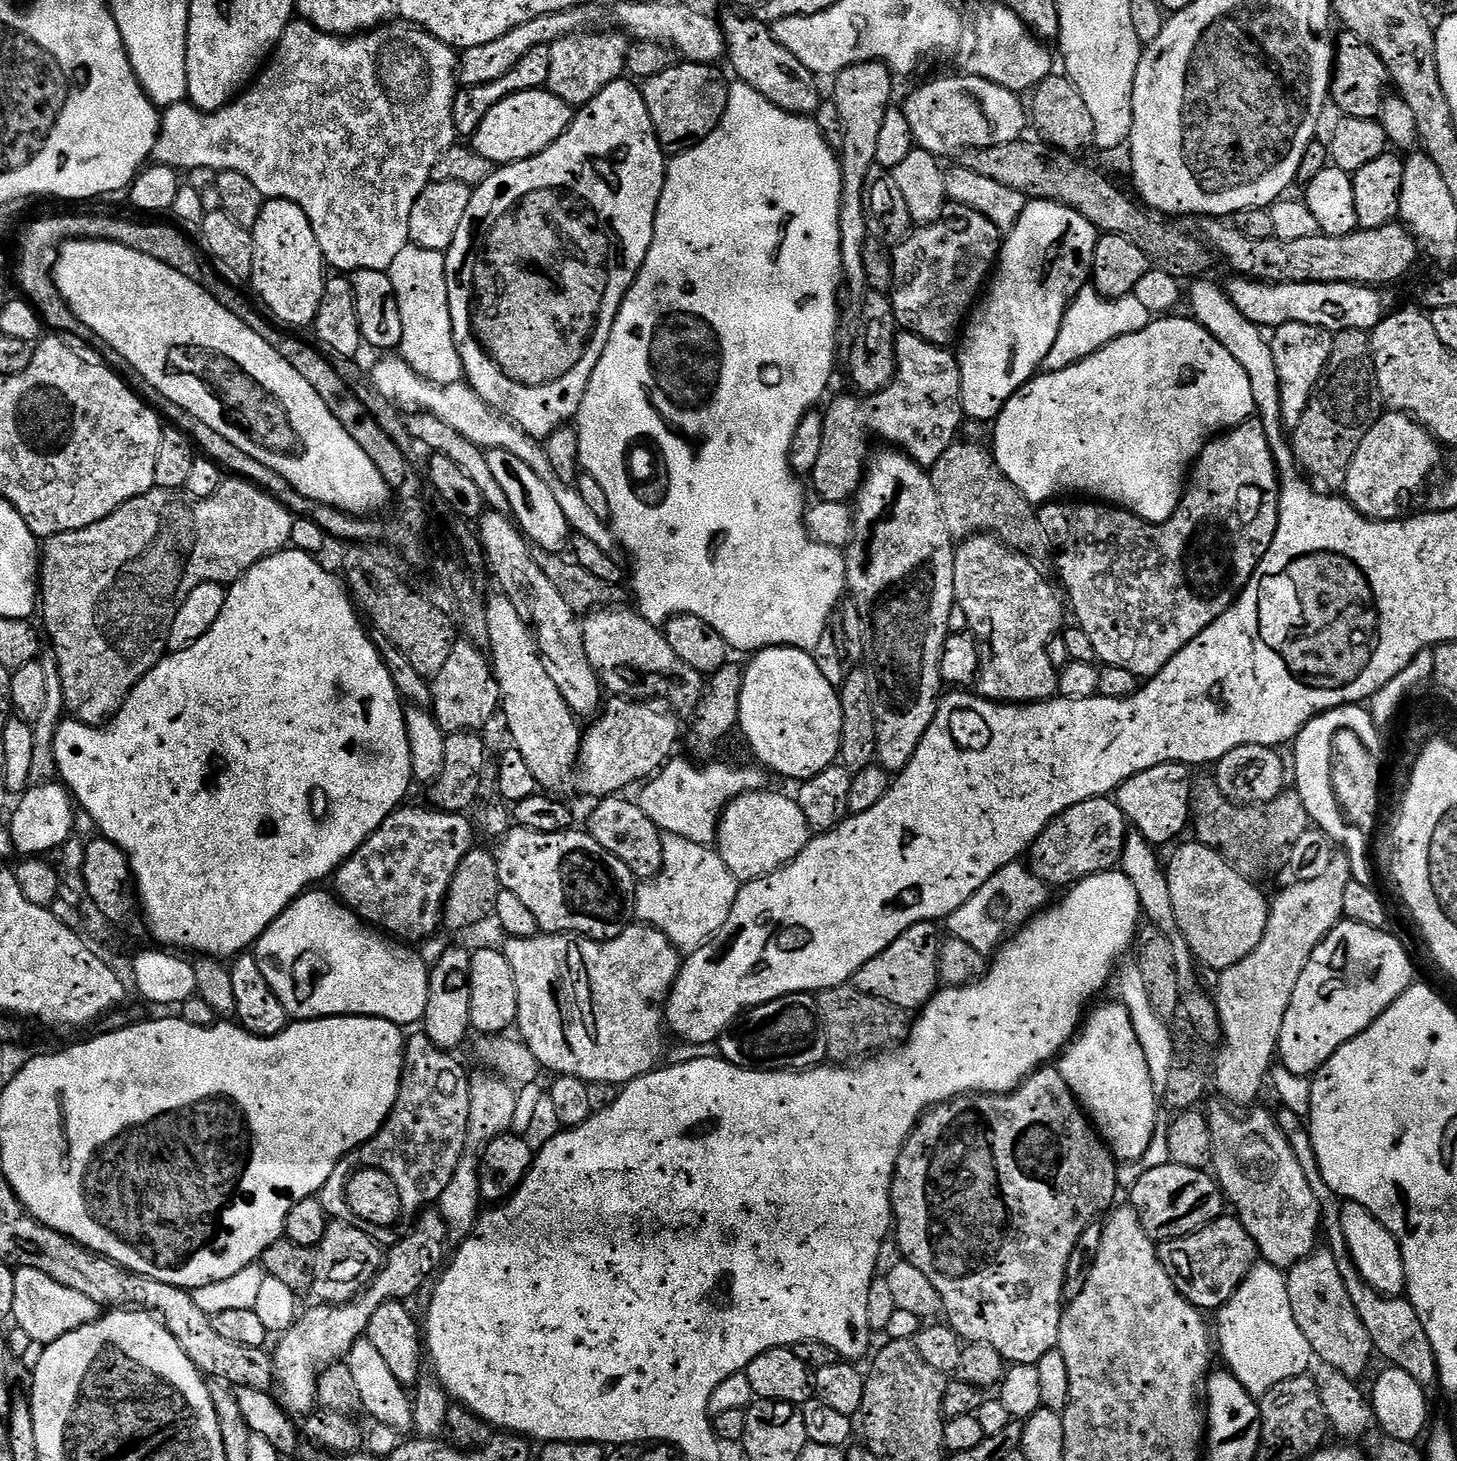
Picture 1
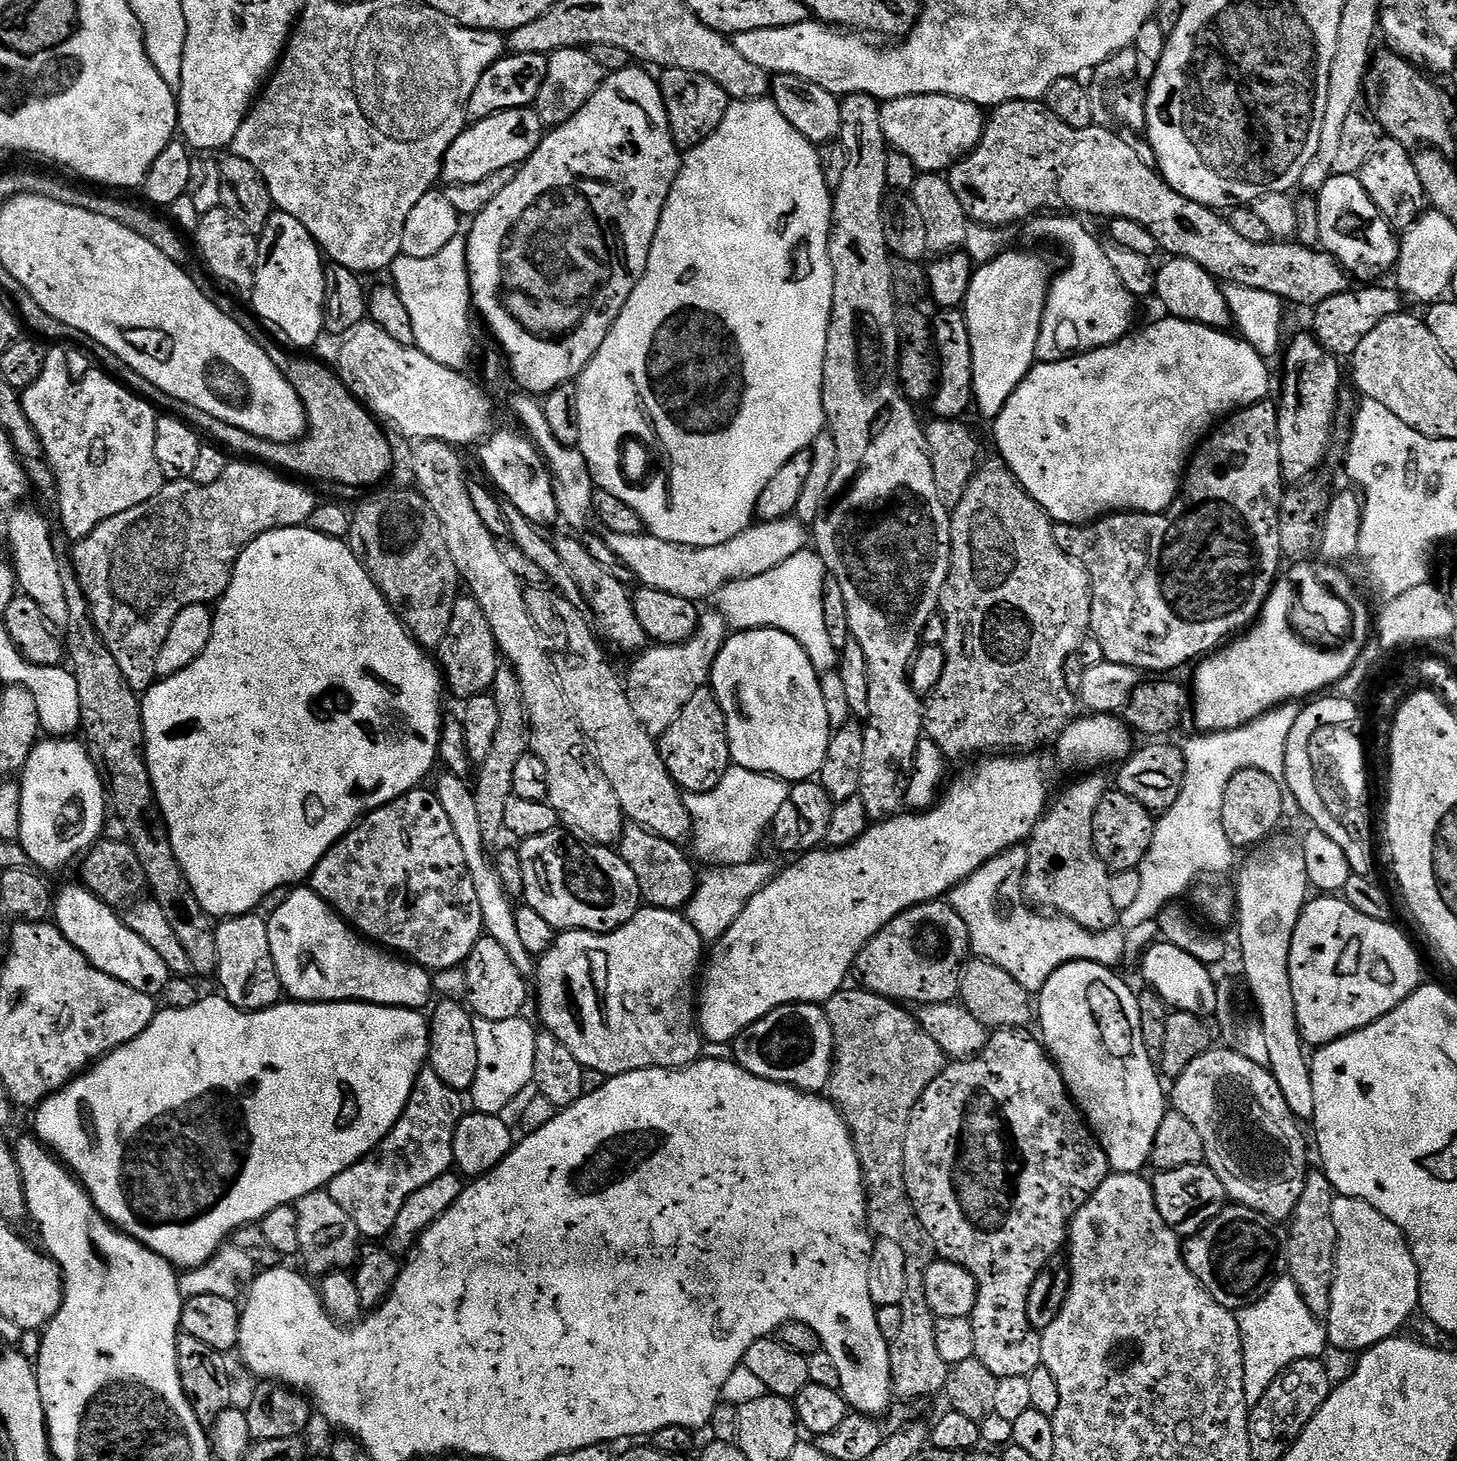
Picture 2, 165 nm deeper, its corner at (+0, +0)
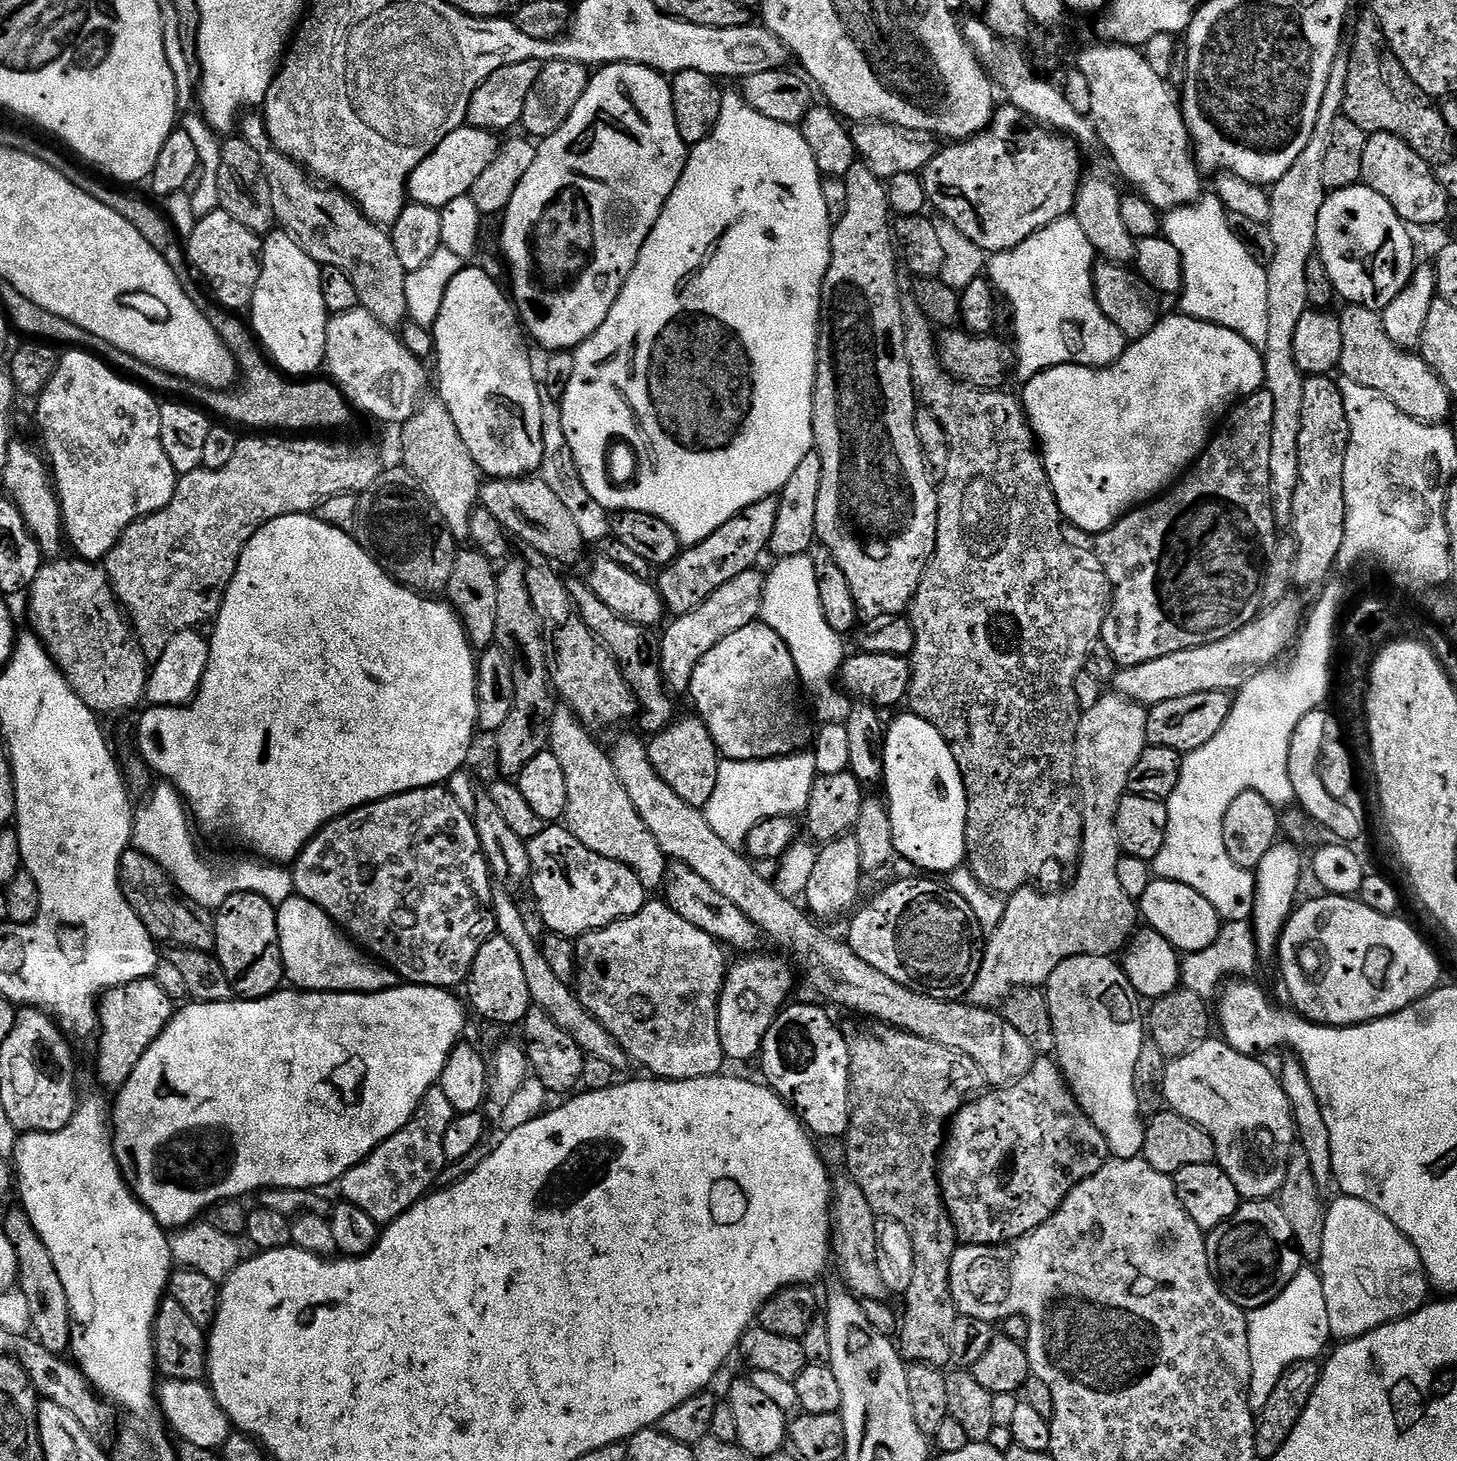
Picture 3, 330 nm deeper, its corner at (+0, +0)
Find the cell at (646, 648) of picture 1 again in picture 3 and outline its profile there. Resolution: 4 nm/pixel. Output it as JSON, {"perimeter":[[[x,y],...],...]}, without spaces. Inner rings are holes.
{"perimeter":[[[541,478],[485,479],[480,486],[479,507],[490,510],[509,537],[517,536],[520,544],[534,546],[534,550],[546,554],[557,565],[576,564],[584,556],[586,543],[573,515]]]}

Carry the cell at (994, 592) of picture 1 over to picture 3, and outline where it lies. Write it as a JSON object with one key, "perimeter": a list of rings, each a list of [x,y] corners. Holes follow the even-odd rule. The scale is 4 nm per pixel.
{"perimeter":[[[915,299],[904,300],[904,329],[906,330],[906,358],[910,358],[910,374],[916,387],[919,403],[933,412],[934,418],[945,430],[949,446],[949,466],[938,484],[938,534],[936,549],[924,571],[922,582],[910,605],[912,629],[916,635],[912,661],[912,681],[906,697],[907,707],[916,716],[926,718],[950,746],[954,762],[962,774],[962,782],[968,799],[966,818],[966,867],[984,888],[997,894],[1011,894],[1020,888],[1035,885],[1044,876],[1051,864],[1057,864],[1068,874],[1075,873],[1080,863],[1080,851],[1084,841],[1085,813],[1078,799],[1076,778],[1076,735],[1080,725],[1078,694],[1074,694],[1074,678],[1084,671],[1086,658],[1092,647],[1100,640],[1100,631],[1112,606],[1112,583],[1104,572],[1102,562],[1098,562],[1095,552],[1070,546],[1064,536],[1064,524],[1056,495],[1046,472],[1044,458],[1040,455],[1038,441],[1028,425],[1024,405],[1008,393],[1008,390],[975,388],[954,379],[940,360],[938,336],[931,320],[924,317],[924,311],[916,305]]]}

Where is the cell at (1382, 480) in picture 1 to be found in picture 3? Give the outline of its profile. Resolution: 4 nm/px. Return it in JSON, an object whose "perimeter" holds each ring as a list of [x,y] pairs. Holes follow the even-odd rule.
{"perimeter":[[[1289,594],[1273,608],[1261,611],[1256,619],[1251,620],[1246,626],[1242,626],[1242,630],[1238,630],[1218,642],[1194,646],[1190,650],[1170,654],[1166,658],[1154,658],[1154,662],[1142,662],[1138,666],[1120,668],[1114,681],[1115,691],[1119,692],[1121,696],[1130,698],[1135,704],[1145,706],[1170,702],[1170,698],[1186,698],[1190,694],[1202,694],[1203,692],[1235,693],[1243,684],[1250,682],[1250,678],[1254,678],[1254,674],[1273,667],[1279,661],[1276,659],[1287,650],[1291,642],[1293,645],[1297,639],[1305,616],[1306,608],[1304,610],[1300,605],[1299,598],[1296,597],[1296,594]]]}

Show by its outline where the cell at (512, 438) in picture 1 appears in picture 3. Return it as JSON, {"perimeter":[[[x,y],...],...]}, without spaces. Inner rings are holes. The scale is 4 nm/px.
{"perimeter":[[[362,307],[355,308],[349,312],[343,312],[337,316],[332,316],[326,326],[326,354],[324,355],[324,363],[326,365],[327,375],[330,377],[333,384],[343,392],[344,397],[348,399],[349,404],[357,413],[369,412],[376,420],[385,420],[388,424],[396,424],[395,426],[403,426],[415,412],[420,411],[422,401],[425,399],[424,391],[428,388],[428,376],[430,380],[430,372],[427,372],[425,361],[419,360],[414,354],[410,354],[410,350],[406,350],[403,339],[393,329],[382,326],[382,322],[378,322],[378,318],[374,318],[374,314],[370,314]]]}

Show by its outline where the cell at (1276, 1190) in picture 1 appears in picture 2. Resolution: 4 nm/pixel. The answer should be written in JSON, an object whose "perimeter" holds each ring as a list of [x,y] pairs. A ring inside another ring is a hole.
{"perimeter":[[[1213,1046],[1207,1052],[1203,1052],[1198,1058],[1194,1058],[1194,1062],[1190,1062],[1190,1066],[1186,1066],[1186,1070],[1180,1076],[1175,1077],[1173,1088],[1170,1088],[1170,1104],[1175,1112],[1182,1114],[1182,1118],[1189,1120],[1193,1126],[1198,1129],[1198,1134],[1202,1137],[1202,1142],[1206,1146],[1206,1154],[1204,1159],[1209,1168],[1214,1170],[1214,1174],[1218,1174],[1218,1178],[1222,1182],[1222,1186],[1228,1191],[1229,1197],[1235,1203],[1245,1204],[1250,1210],[1258,1210],[1262,1214],[1266,1214],[1271,1220],[1284,1222],[1291,1217],[1292,1211],[1298,1206],[1298,1200],[1302,1198],[1302,1188],[1308,1180],[1310,1165],[1308,1165],[1308,1148],[1310,1152],[1310,1144],[1304,1141],[1304,1132],[1301,1121],[1297,1120],[1295,1114],[1290,1110],[1290,1106],[1286,1106],[1286,1098],[1282,1098],[1282,1090],[1278,1090],[1278,1082],[1274,1082],[1272,1073],[1268,1069],[1258,1066],[1258,1062],[1250,1062],[1250,1058],[1246,1058],[1240,1052],[1233,1050],[1231,1047],[1219,1048]]]}

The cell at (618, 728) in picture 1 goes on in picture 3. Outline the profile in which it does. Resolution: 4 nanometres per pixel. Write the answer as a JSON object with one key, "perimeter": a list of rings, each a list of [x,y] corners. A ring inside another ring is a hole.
{"perimeter":[[[759,567],[746,570],[746,574],[738,574],[726,586],[714,590],[702,606],[690,610],[685,616],[677,616],[663,629],[660,636],[660,669],[664,682],[673,693],[688,692],[690,682],[694,678],[694,670],[722,638],[730,638],[734,630],[742,630],[742,626],[750,626],[761,619],[760,608],[764,604],[765,573]]]}

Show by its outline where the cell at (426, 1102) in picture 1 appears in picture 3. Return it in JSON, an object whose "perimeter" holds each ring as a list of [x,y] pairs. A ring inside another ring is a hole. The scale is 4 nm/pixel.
{"perimeter":[[[437,1086],[426,1090],[422,1102],[414,1110],[412,1120],[398,1134],[382,1142],[362,1162],[358,1162],[338,1181],[338,1189],[347,1203],[358,1206],[365,1214],[374,1218],[377,1226],[387,1226],[406,1214],[416,1203],[423,1200],[446,1167],[442,1138],[446,1126],[458,1114],[450,1106],[446,1094]]]}

